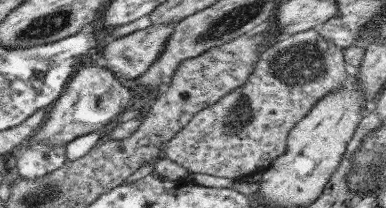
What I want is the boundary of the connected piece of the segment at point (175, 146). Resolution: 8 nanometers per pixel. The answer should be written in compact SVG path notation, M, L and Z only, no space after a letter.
M317 28L282 38L282 41L260 54L256 67L243 86L224 95L213 106L196 113L190 122L173 135L165 143L161 157L175 161L192 174L210 174L240 180L245 175L262 172L286 151L289 131L306 117L312 106L324 96L338 91L347 81L348 74L344 64L342 49L320 36Z

